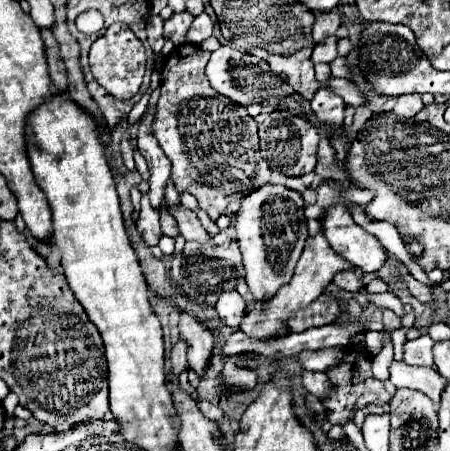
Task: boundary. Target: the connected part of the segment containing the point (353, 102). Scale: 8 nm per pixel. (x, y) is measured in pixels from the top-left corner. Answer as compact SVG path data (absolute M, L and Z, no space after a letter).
M331 76L331 78L325 82L325 86L331 88L335 94L339 94L339 96L345 100L345 104L349 104L349 106L359 106L359 104L365 102L365 96L363 96L349 80L345 80L345 78L335 78L335 76Z

